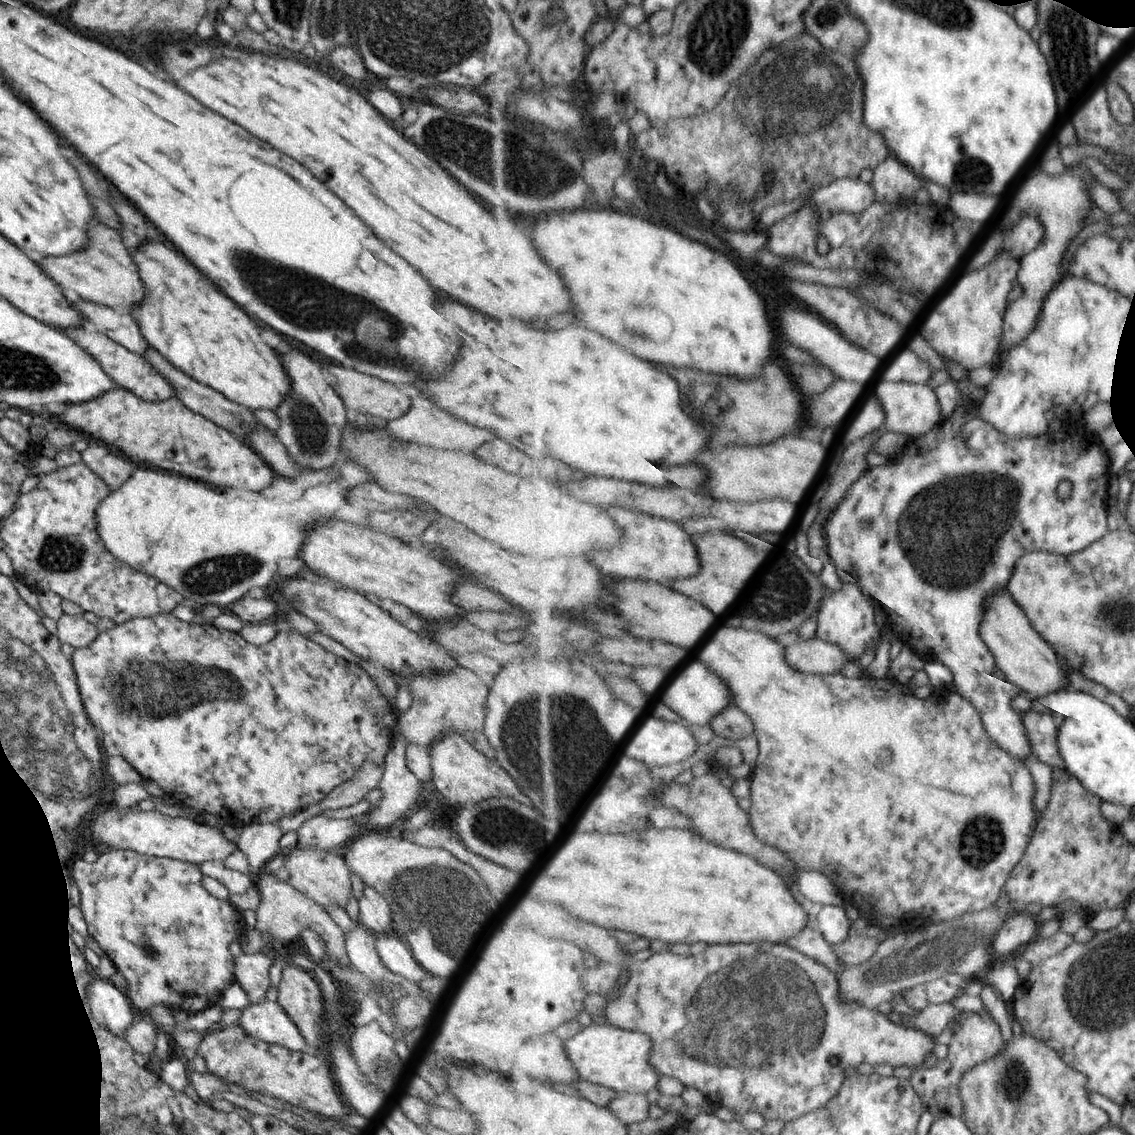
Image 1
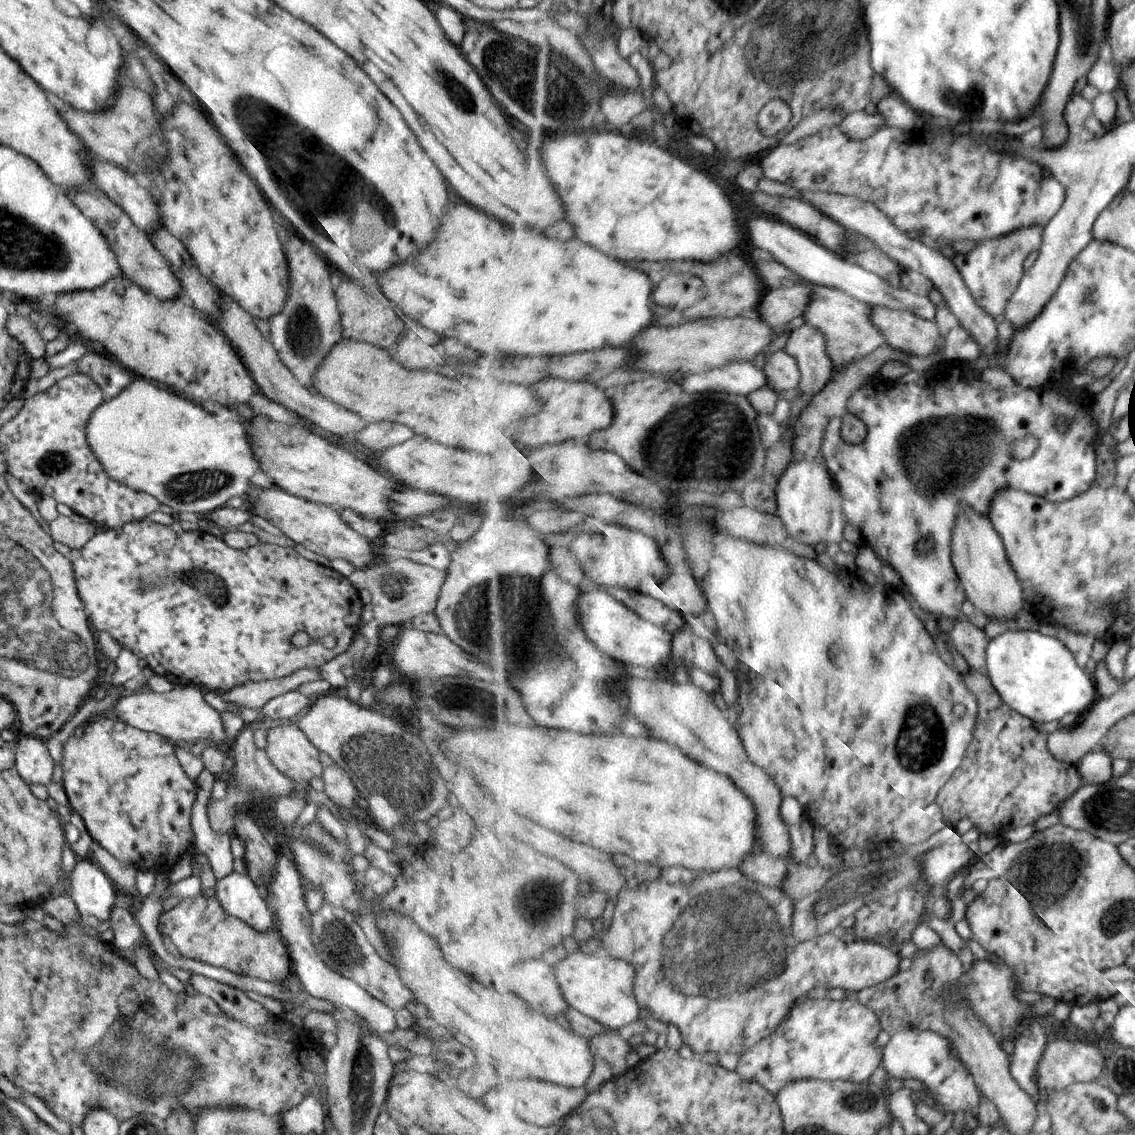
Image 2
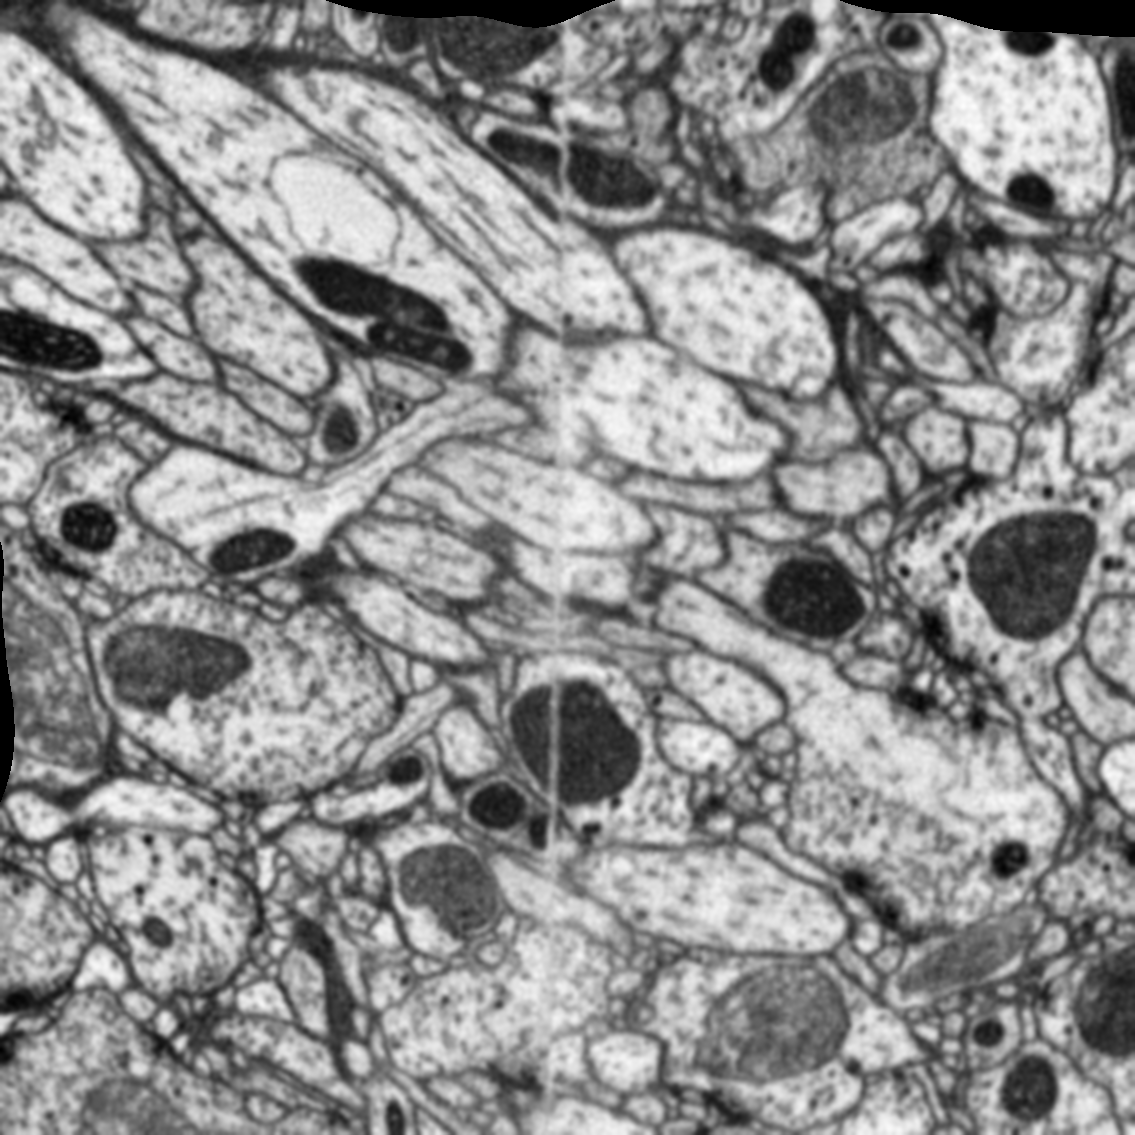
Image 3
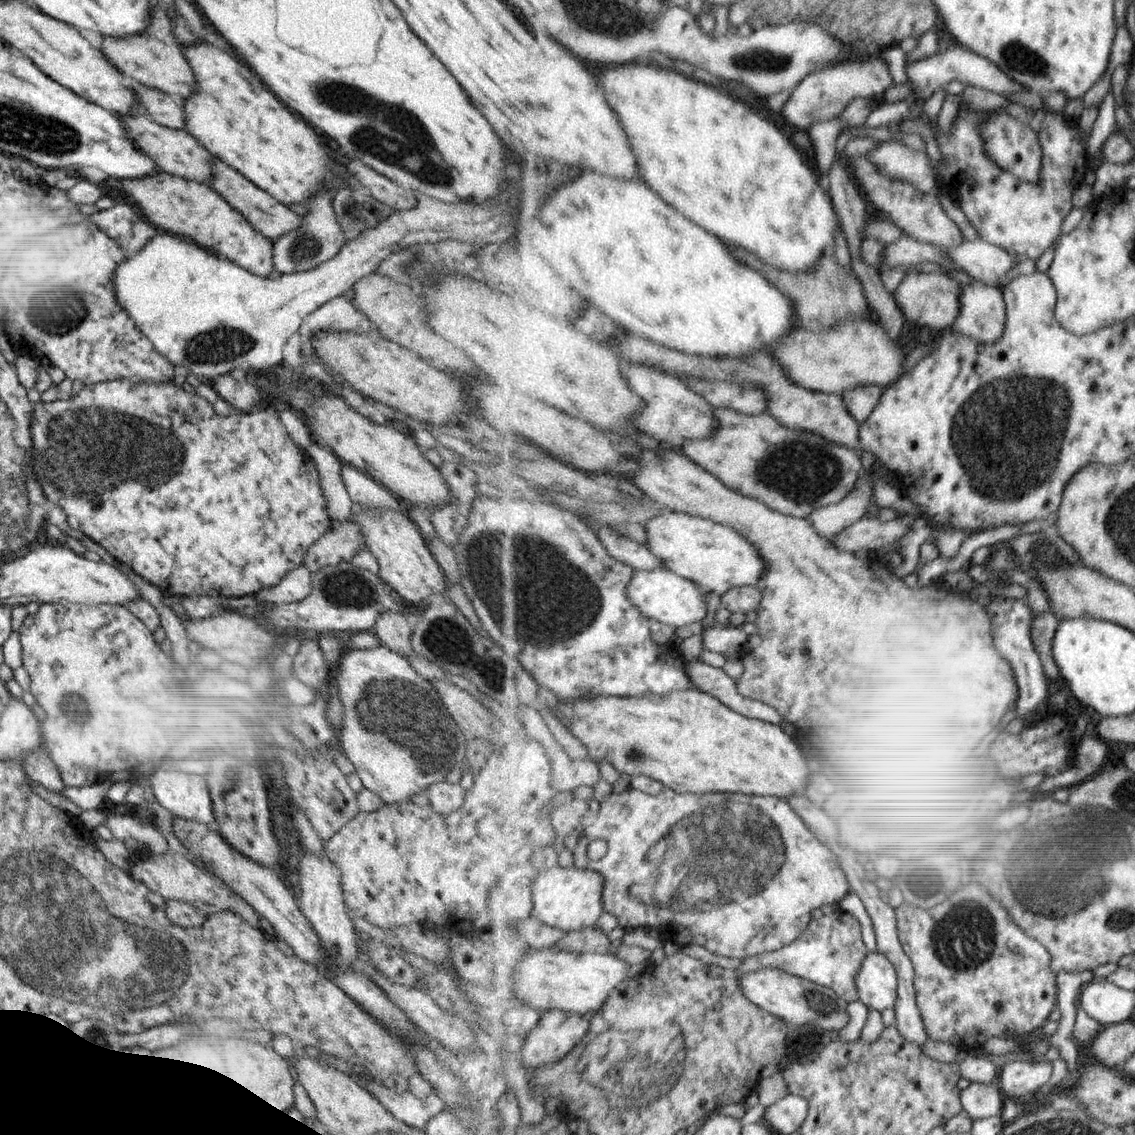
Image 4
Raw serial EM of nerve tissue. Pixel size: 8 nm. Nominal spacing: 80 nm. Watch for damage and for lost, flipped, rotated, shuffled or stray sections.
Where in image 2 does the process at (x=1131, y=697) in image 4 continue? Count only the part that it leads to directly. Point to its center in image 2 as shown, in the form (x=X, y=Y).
(x=1035, y=676)

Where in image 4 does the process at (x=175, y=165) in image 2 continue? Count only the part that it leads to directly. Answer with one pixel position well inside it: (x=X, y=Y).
(x=230, y=114)

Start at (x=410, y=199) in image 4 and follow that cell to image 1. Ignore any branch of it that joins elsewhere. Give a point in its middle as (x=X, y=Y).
(x=363, y=394)

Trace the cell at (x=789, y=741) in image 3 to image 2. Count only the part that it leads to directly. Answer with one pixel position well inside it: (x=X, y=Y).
(x=682, y=591)

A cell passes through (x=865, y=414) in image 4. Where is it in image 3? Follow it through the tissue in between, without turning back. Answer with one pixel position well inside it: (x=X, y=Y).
(x=875, y=529)

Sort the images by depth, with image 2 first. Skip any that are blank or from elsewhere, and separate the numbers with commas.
2, 1, 3, 4

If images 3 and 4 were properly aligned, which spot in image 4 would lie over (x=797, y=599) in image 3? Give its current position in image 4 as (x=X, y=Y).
(x=774, y=469)

